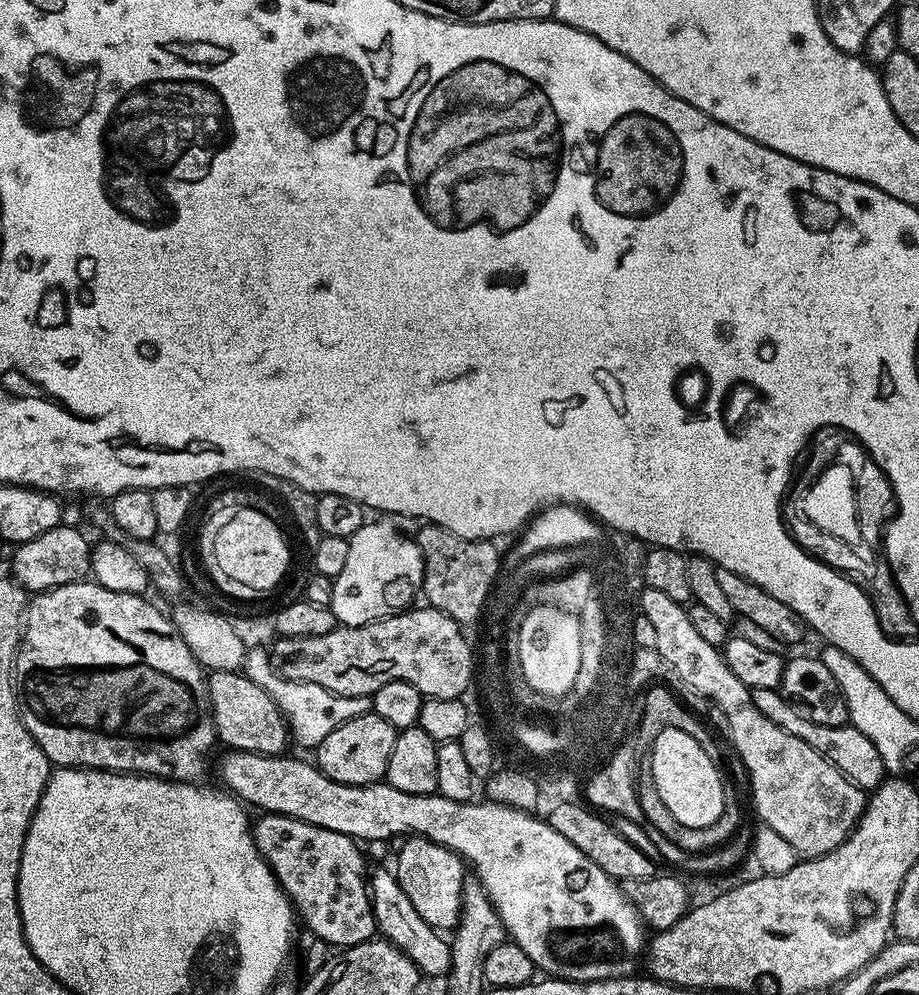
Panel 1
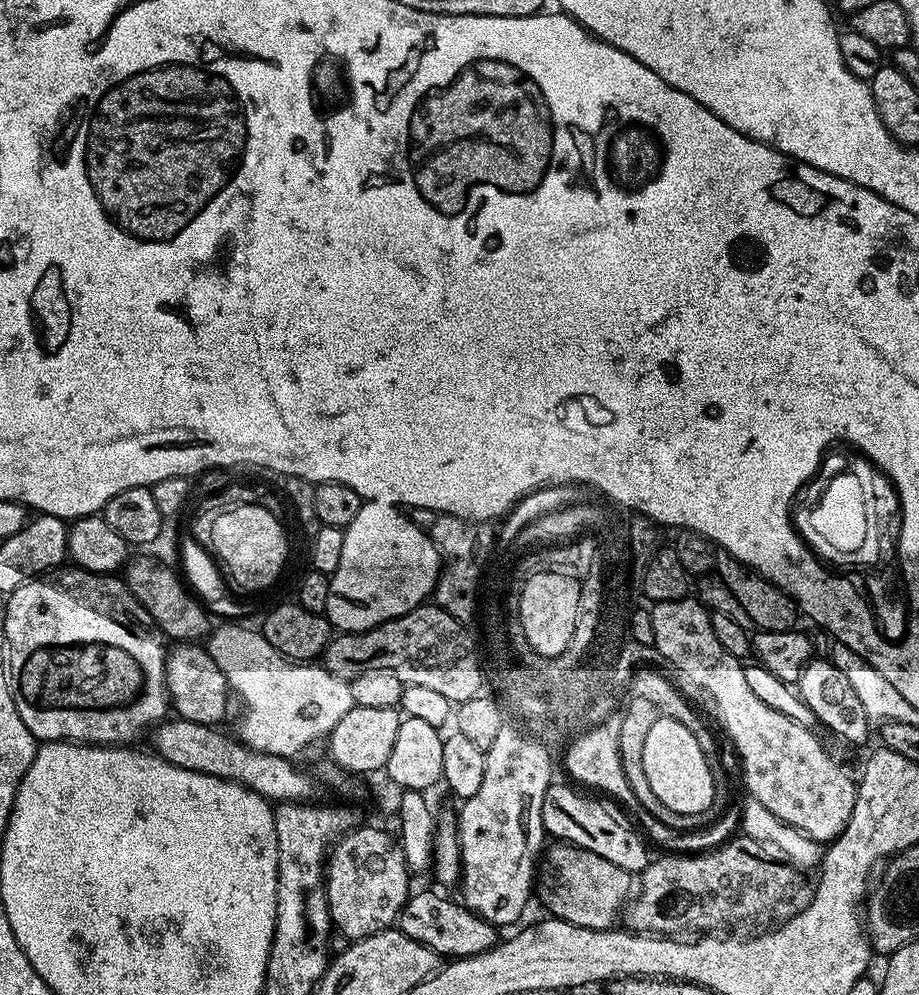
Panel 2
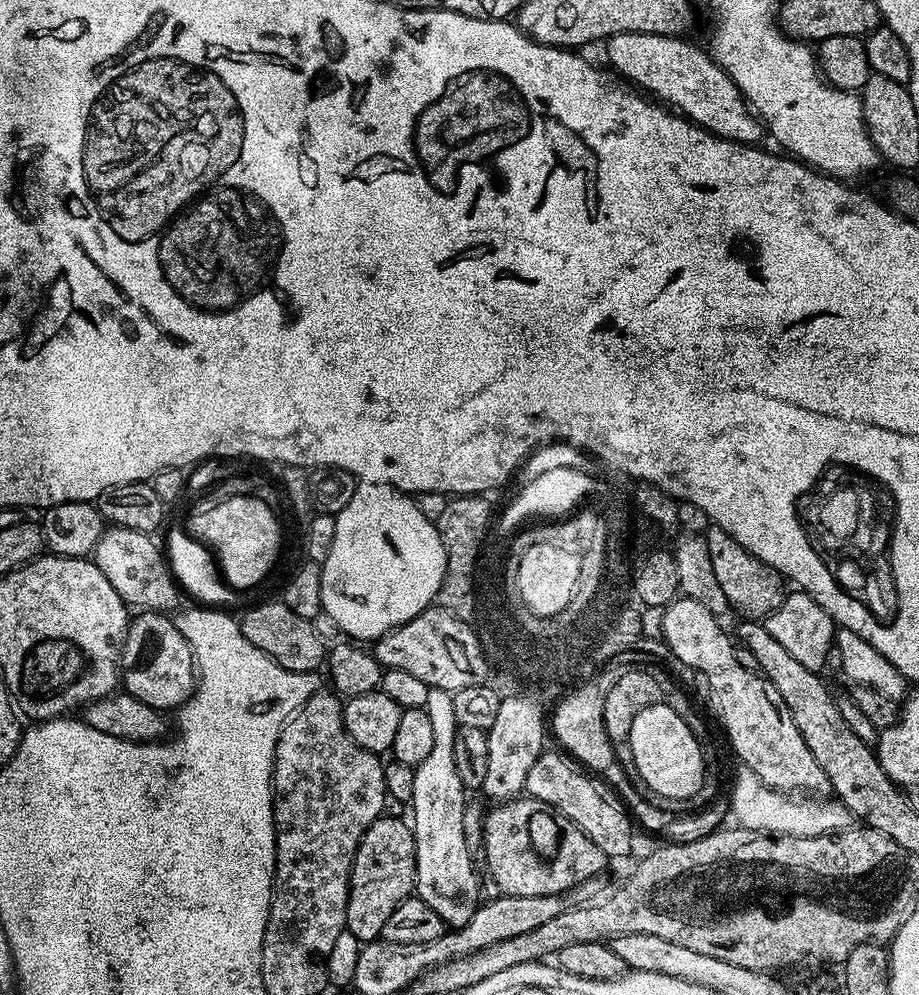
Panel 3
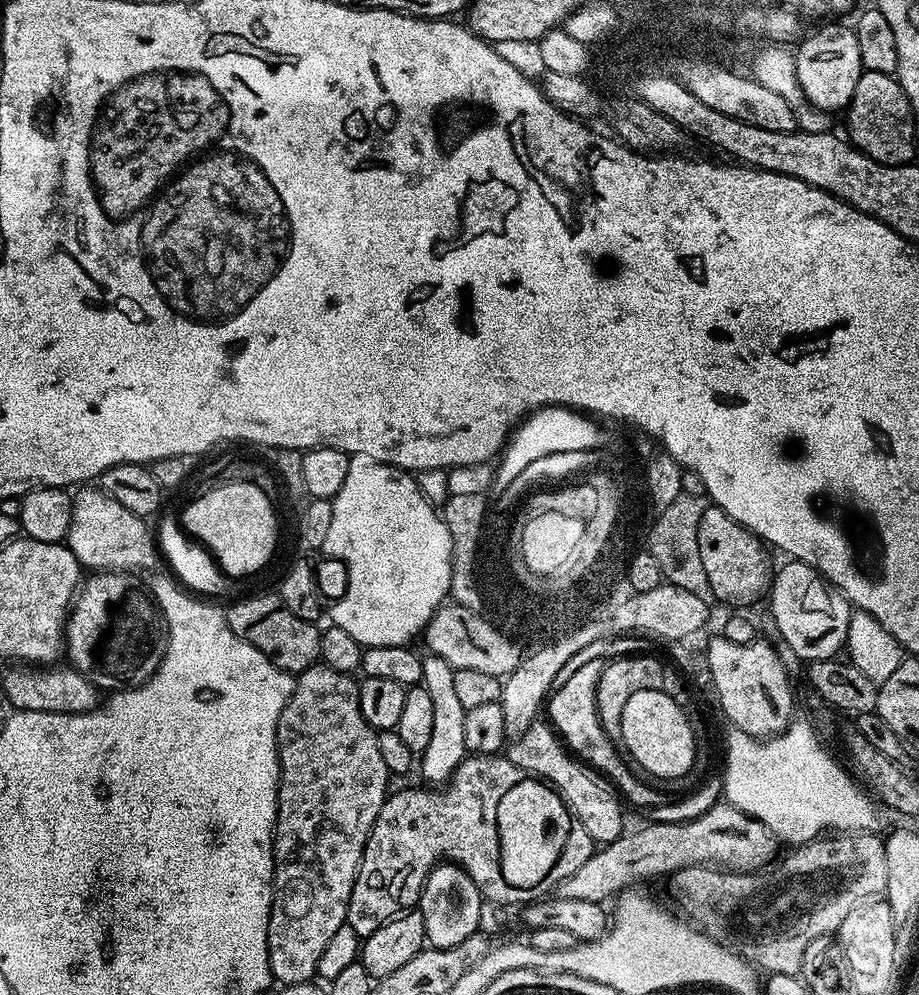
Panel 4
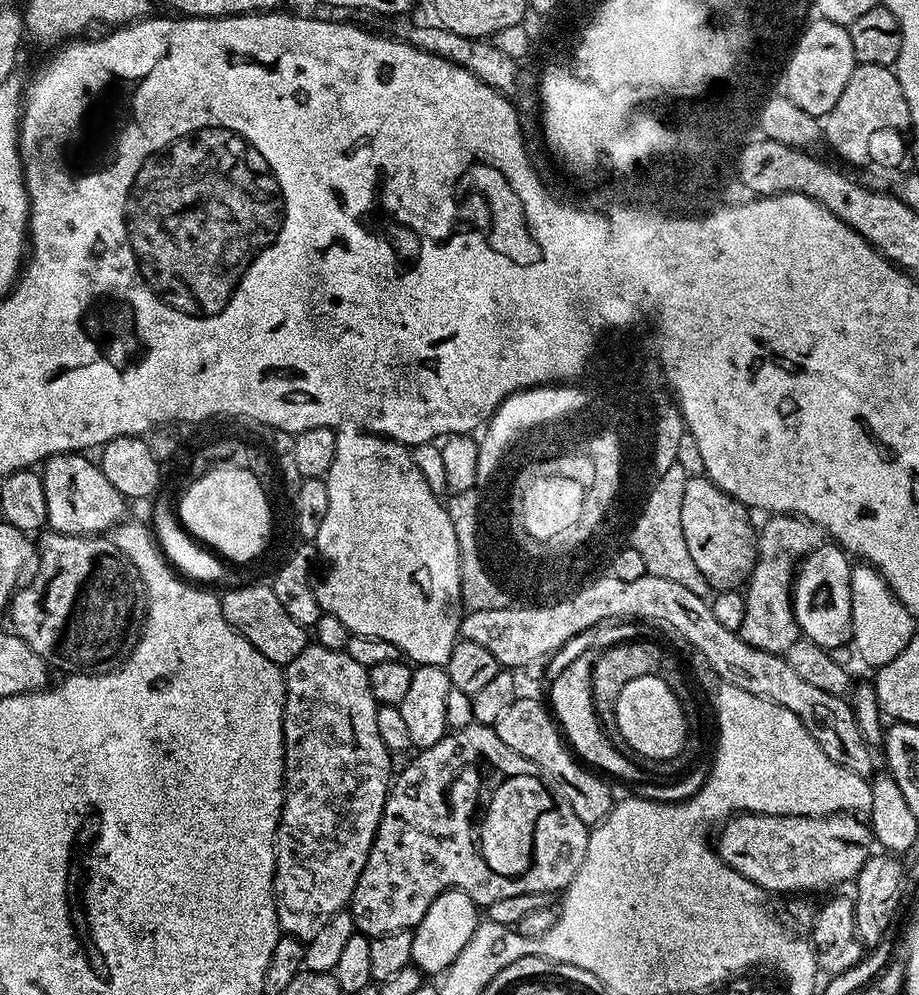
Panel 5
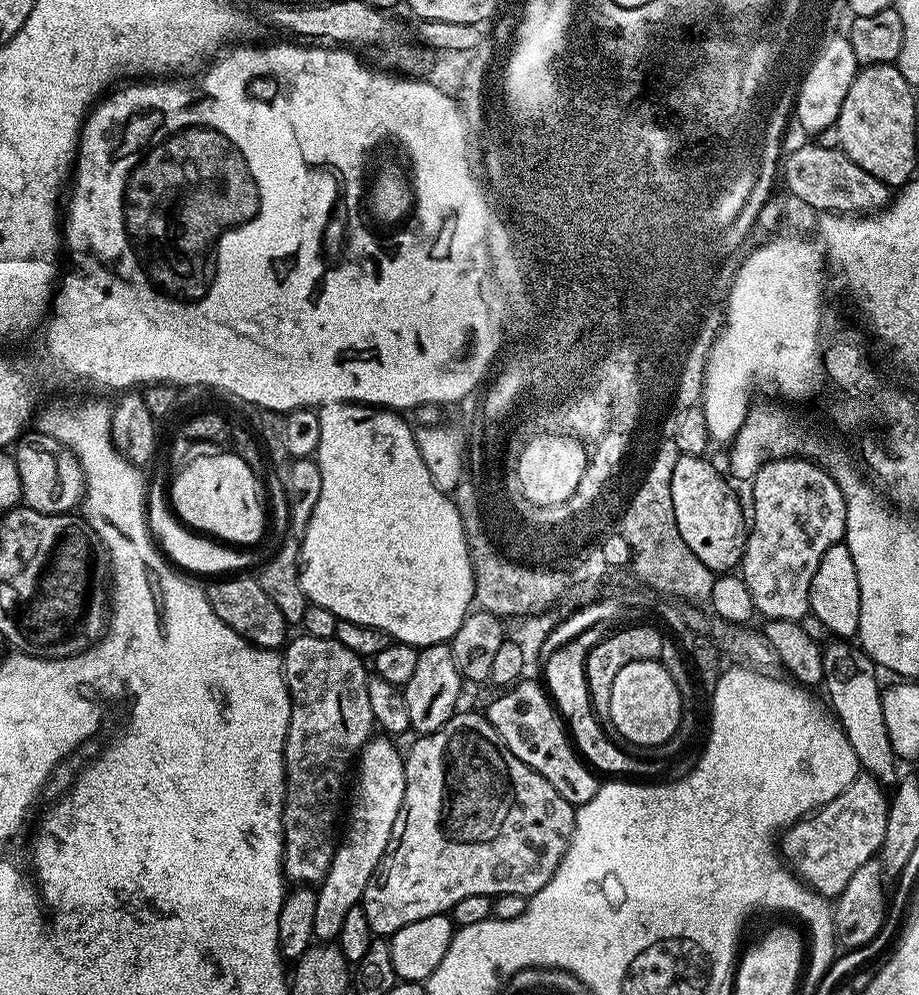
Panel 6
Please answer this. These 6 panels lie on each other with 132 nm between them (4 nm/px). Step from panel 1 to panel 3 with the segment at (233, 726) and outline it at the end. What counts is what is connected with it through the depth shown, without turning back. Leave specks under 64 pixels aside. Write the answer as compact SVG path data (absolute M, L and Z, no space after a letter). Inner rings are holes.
M147 610L133 615L118 659L122 669L123 691L146 702L151 708L179 709L196 691L196 660L188 639L180 633L171 615Z

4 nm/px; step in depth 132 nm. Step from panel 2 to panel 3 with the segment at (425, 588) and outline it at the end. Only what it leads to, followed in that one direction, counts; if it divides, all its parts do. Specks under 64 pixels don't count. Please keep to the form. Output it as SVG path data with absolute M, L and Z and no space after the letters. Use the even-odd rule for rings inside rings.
M361 483L346 510L335 518L334 546L330 546L330 554L320 570L322 612L345 632L345 637L356 642L375 642L390 630L410 622L410 618L426 611L435 601L446 574L446 550L435 523L418 510L409 493L391 484Z

